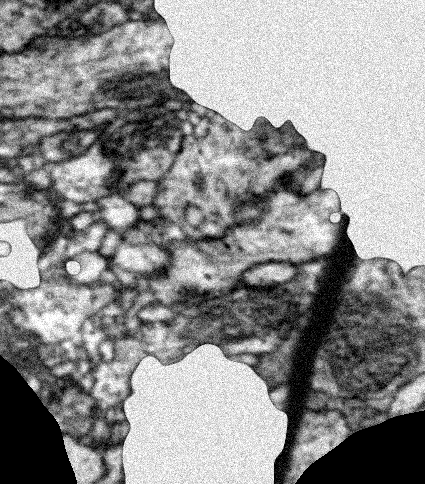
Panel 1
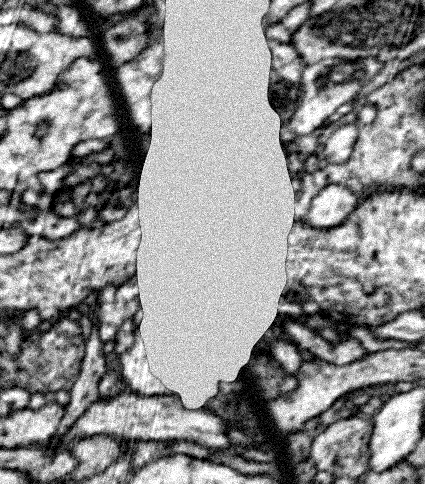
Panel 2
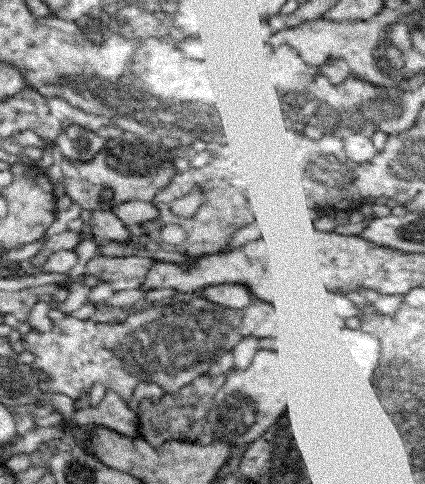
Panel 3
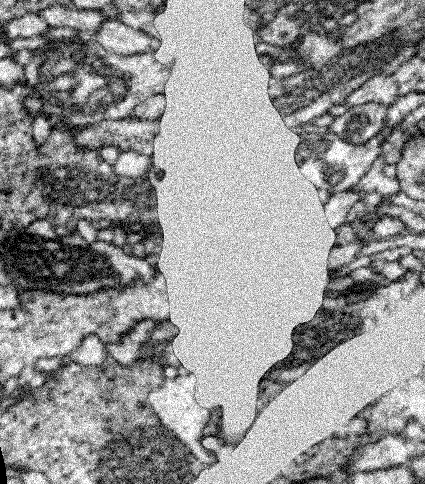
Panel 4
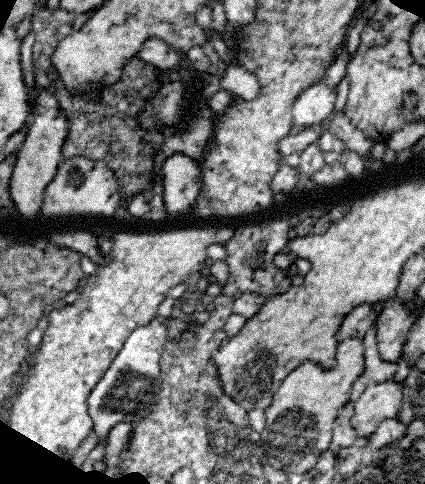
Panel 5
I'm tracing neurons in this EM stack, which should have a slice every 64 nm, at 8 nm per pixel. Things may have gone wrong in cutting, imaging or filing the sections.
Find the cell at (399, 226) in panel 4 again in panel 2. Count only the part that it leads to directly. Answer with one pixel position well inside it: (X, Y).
(331, 206)

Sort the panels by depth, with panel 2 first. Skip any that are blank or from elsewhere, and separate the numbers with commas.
2, 5, 1, 3, 4

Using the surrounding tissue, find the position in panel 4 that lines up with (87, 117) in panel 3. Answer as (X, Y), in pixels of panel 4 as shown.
(349, 95)

